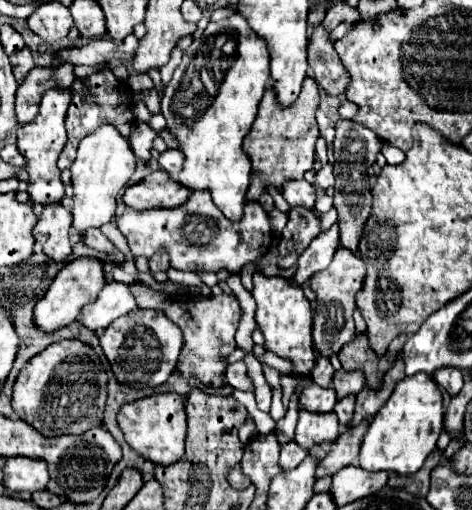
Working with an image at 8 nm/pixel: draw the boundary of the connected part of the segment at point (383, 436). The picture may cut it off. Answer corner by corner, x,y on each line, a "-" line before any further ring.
424,372
406,376
396,384
388,402
372,418
360,450
360,468
388,470
398,474
418,472
428,454
436,448
442,430
442,420
442,392
438,384
430,380
430,376
426,376

